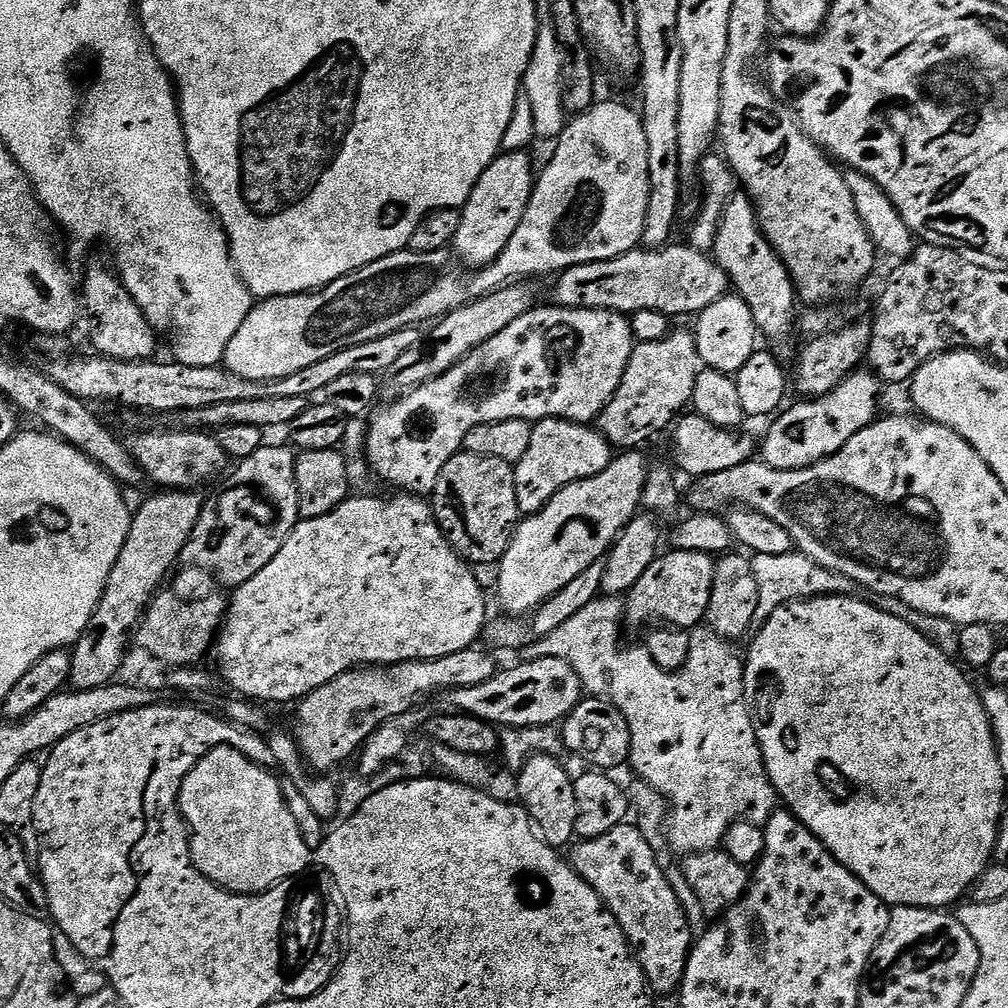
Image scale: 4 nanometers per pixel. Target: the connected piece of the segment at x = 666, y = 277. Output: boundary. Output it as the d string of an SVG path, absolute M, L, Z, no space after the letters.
M669 243L662 248L645 248L637 246L632 251L618 258L586 262L559 273L556 280L555 303L562 308L589 308L590 310L606 310L631 314L638 310L658 310L670 318L676 316L695 317L706 306L718 302L718 298L729 295L728 275L718 266L711 255L698 251L695 246L688 248L684 244Z

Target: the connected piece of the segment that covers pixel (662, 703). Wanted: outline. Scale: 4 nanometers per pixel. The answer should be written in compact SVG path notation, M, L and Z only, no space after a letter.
M601 595L599 598L592 600L590 606L585 606L583 610L578 610L578 614L574 614L574 618L569 618L564 625L558 626L558 630L553 630L551 634L546 634L546 638L536 640L530 646L521 648L518 656L523 662L534 662L538 658L562 658L562 662L566 662L576 671L580 679L581 689L589 697L610 702L620 711L622 718L626 718L626 726L630 726L630 754L628 755L630 768L636 771L635 775L640 780L648 783L650 787L656 788L667 800L669 809L667 813L666 831L668 843L671 844L673 853L711 852L719 849L724 843L725 834L731 830L732 825L739 824L741 820L748 817L750 817L752 823L763 826L772 817L772 813L777 811L778 797L768 777L768 771L762 758L760 743L756 741L754 716L748 713L749 705L744 698L744 660L741 657L736 657L728 649L731 647L725 641L717 638L709 628L706 626L697 626L691 629L690 632L692 645L690 646L690 654L686 658L686 662L680 668L677 668L676 671L667 672L656 665L654 658L650 658L647 647L623 648L619 644L620 627L625 627L625 624L625 605L615 596Z

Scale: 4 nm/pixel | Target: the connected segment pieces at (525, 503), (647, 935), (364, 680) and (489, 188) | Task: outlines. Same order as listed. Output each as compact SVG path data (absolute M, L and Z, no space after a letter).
M537 420L532 425L530 434L530 446L514 467L516 470L516 493L518 494L518 506L524 516L532 516L543 510L550 498L558 494L566 486L570 486L579 480L594 478L606 470L606 466L614 459L614 449L595 427L587 424L575 424L572 420Z
M625 822L614 826L614 830L602 834L598 838L580 840L571 845L571 852L572 869L595 890L600 901L604 903L604 907L614 914L618 926L622 926L629 945L636 947L634 956L640 961L640 969L644 972L649 989L653 993L675 993L684 977L688 954L694 943L694 932L688 923L684 907L678 902L678 894L674 894L669 873L656 861L654 850L650 848L645 838L642 838L636 825L632 822Z
M473 646L458 650L458 654L446 654L433 660L407 660L401 664L368 666L363 670L343 672L299 701L294 739L301 757L309 769L317 768L320 771L317 773L328 774L343 760L351 761L361 745L377 730L400 718L396 716L410 711L419 702L420 696L427 692L448 694L453 688L482 686L482 682L498 671L498 663L491 655L495 656L483 647Z
M524 150L501 151L496 160L486 166L482 178L478 178L478 186L474 186L468 203L460 212L454 241L454 255L465 269L487 268L502 250L506 250L506 242L514 238L514 230L518 230L518 222L522 222L522 214L526 214L532 187L536 184L537 173L534 168L532 172L532 160L528 154Z

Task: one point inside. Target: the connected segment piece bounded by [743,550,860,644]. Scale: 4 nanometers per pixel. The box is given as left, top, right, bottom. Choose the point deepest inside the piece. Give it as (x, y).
(793, 576)

